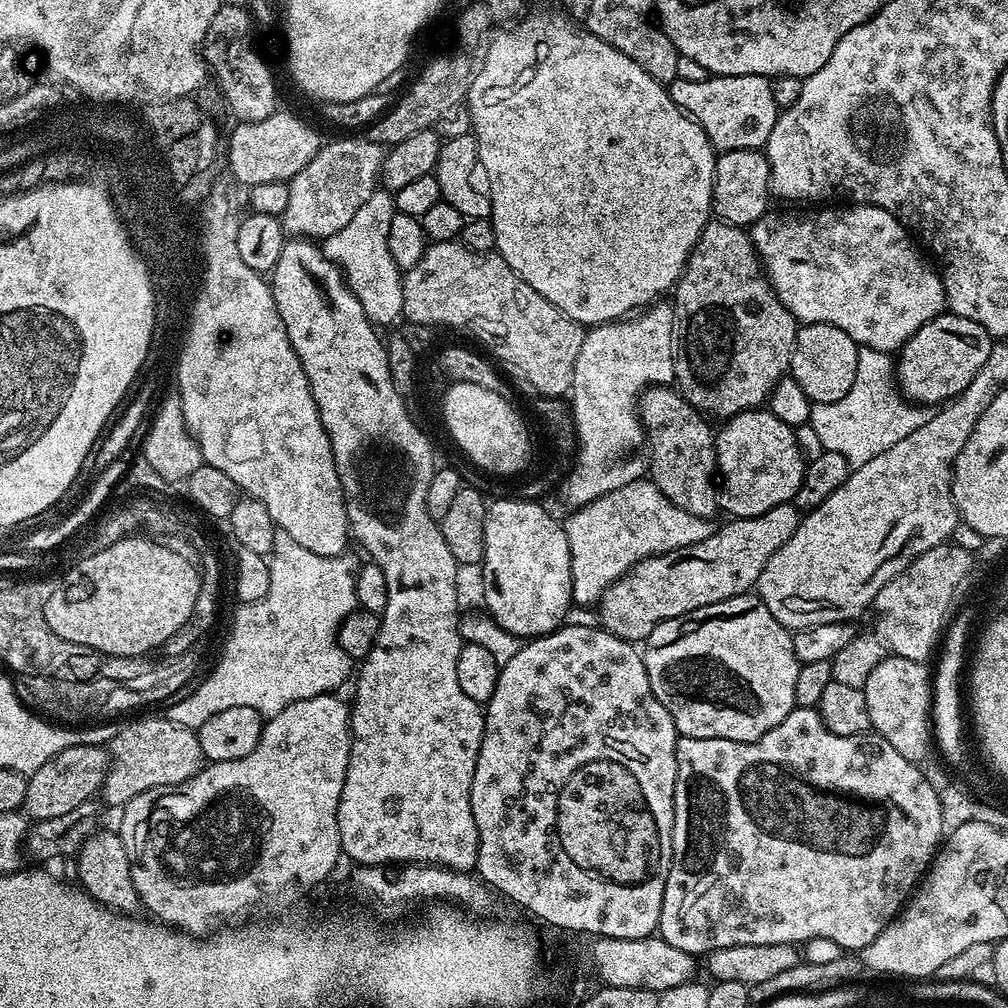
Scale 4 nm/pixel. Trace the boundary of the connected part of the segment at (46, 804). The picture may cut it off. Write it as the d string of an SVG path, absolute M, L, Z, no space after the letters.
M98 744L70 746L62 750L62 754L54 754L46 766L27 777L23 811L33 821L58 818L58 814L70 814L70 810L89 803L93 799L92 795L95 792L97 795L103 789L109 763L109 749Z

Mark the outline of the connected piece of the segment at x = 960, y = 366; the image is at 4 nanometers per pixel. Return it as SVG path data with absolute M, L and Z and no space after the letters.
M951 314L935 316L899 349L894 360L894 379L909 401L921 406L943 405L974 382L978 370L990 358L993 343L988 331L978 326L978 322L970 322L970 318Z

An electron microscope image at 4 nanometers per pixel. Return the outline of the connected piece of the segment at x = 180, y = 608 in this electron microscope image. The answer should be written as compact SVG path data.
M135 534L112 546L96 548L93 556L80 560L64 576L64 581L57 583L53 594L44 607L44 617L66 642L90 646L99 652L112 656L147 657L155 650L163 649L164 643L172 634L180 630L182 624L191 616L198 599L201 573L192 560L174 554L167 543L156 538L145 538Z

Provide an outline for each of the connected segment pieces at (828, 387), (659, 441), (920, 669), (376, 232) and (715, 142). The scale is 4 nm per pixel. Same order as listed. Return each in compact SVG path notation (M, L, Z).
M801 323L796 329L796 341L788 363L790 376L801 387L812 404L829 404L846 398L846 390L854 386L854 374L858 370L860 348L838 326Z
M672 386L646 389L638 401L638 411L640 423L644 425L652 483L674 502L674 506L688 514L715 517L720 508L720 497L716 441L713 429L708 429L709 421Z
M888 654L874 666L874 670L870 670L870 678L866 678L863 687L866 706L870 709L871 731L886 738L902 758L913 762L926 759L928 747L930 750L934 744L930 719L932 679L933 673L927 663Z
M377 190L362 202L362 207L354 213L354 218L338 230L338 234L323 237L324 257L335 262L344 273L344 282L348 289L362 302L362 310L373 325L392 324L401 319L404 310L404 277L402 270L390 258L390 218L396 216L396 201L393 193Z
M712 76L698 82L675 79L667 85L667 90L672 101L693 120L699 122L706 138L717 153L747 148L763 149L770 138L770 130L774 130L778 109L772 93L772 80L767 76Z

